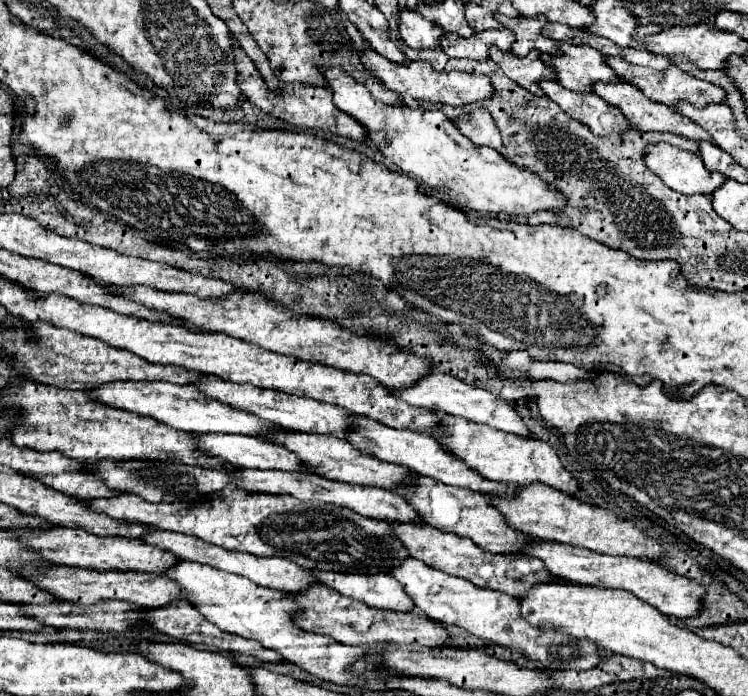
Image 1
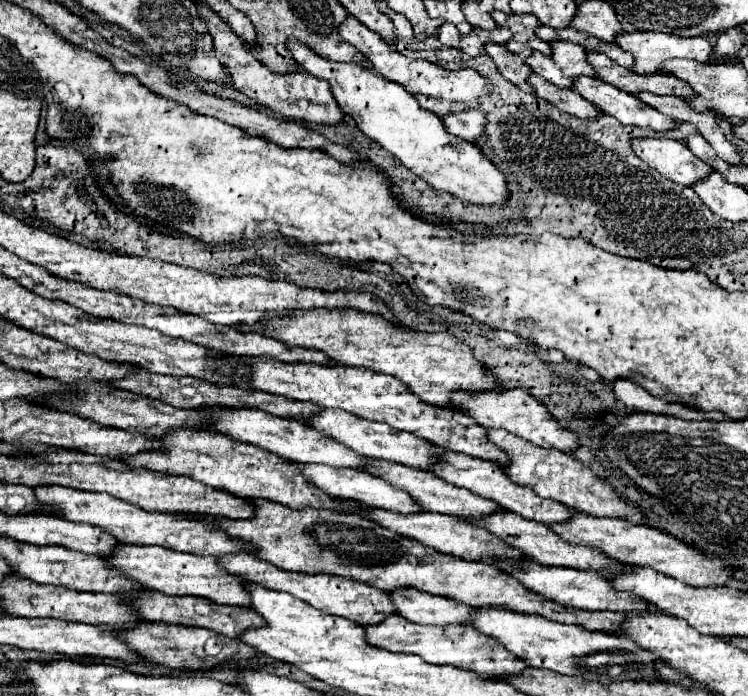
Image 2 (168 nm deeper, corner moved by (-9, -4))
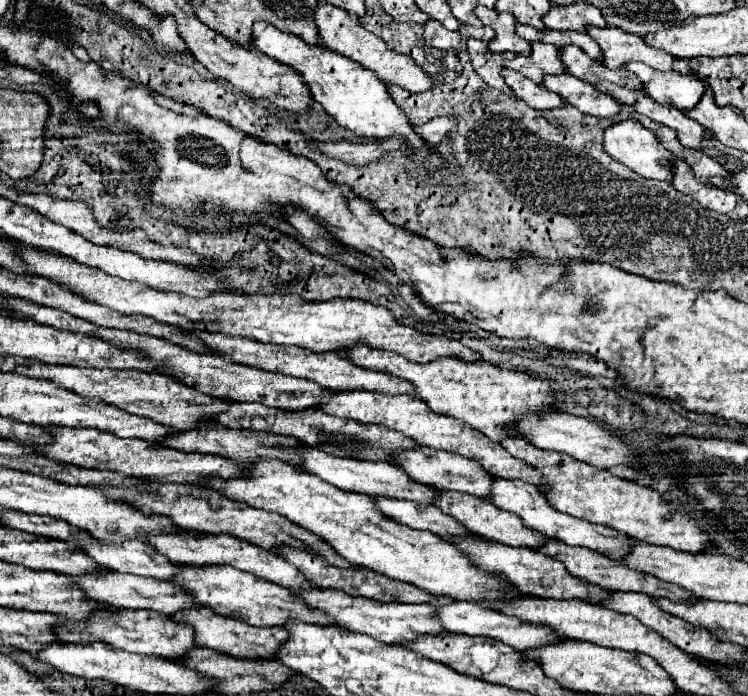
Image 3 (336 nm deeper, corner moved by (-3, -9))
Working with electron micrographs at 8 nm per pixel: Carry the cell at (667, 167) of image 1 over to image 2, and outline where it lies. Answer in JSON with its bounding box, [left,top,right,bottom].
[632,138,712,186]

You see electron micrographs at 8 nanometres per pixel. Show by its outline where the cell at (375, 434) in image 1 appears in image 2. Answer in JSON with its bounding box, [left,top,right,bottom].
[432,448,572,524]

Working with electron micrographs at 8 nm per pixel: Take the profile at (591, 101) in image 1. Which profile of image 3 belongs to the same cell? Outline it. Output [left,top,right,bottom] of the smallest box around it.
[502,69,566,109]

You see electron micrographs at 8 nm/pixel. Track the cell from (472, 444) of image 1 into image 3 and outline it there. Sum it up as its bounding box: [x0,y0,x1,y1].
[500,437,710,553]

